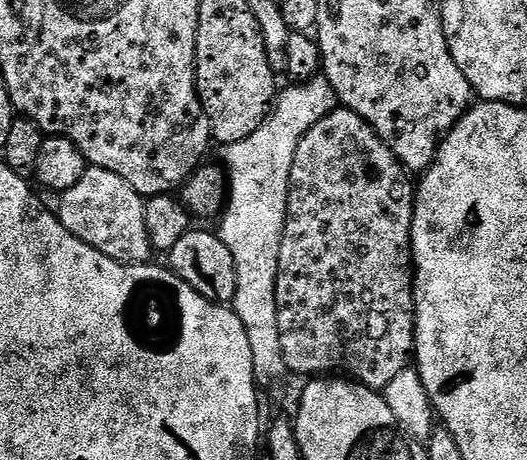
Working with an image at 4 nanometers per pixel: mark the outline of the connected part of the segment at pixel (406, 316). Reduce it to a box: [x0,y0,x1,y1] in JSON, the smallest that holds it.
[275,107,415,390]

